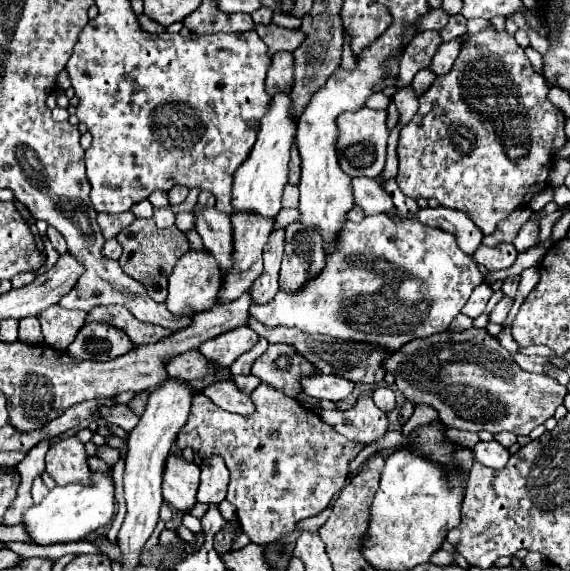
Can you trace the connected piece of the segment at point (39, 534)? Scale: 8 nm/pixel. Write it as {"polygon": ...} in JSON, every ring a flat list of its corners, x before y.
{"polygon":[[94,471,90,475,90,483,70,483,64,487,54,487,48,497,28,509,24,513,22,523,26,525,26,531,38,545,52,545,52,543,68,543,68,541,80,541,88,533,104,527,110,523,114,515,114,481,104,471]]}

